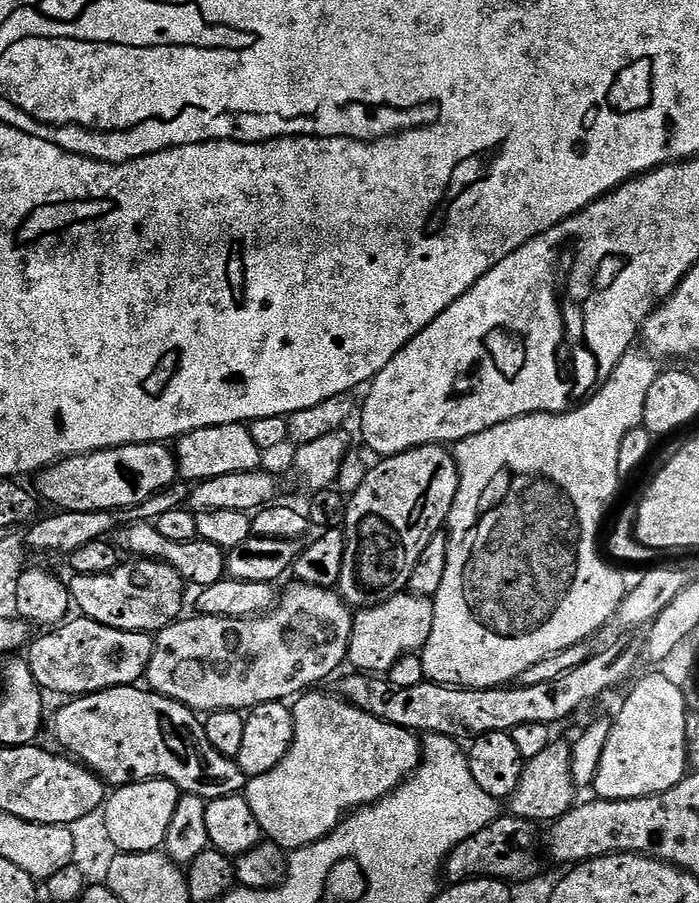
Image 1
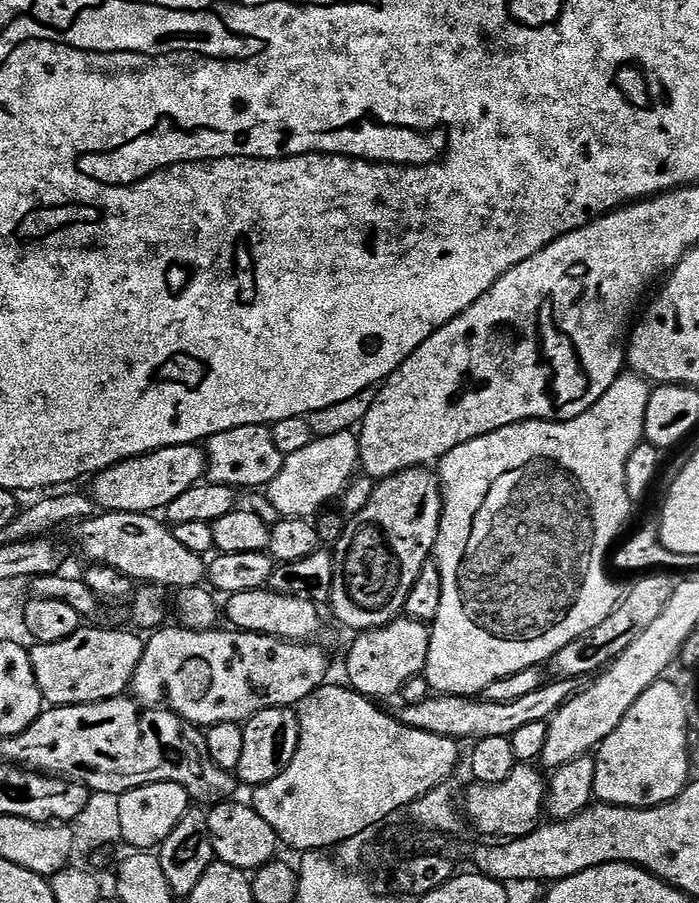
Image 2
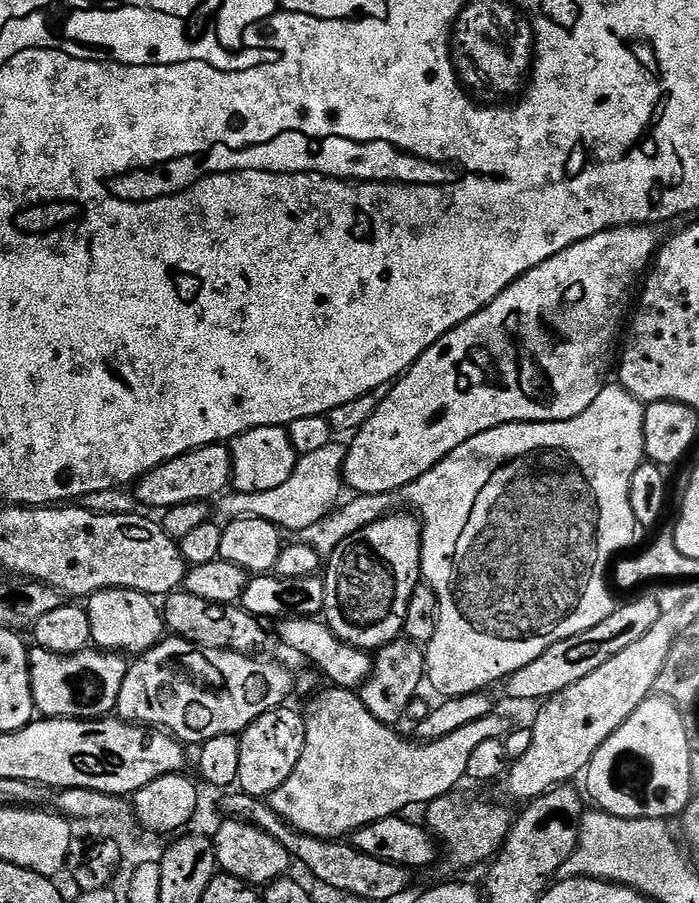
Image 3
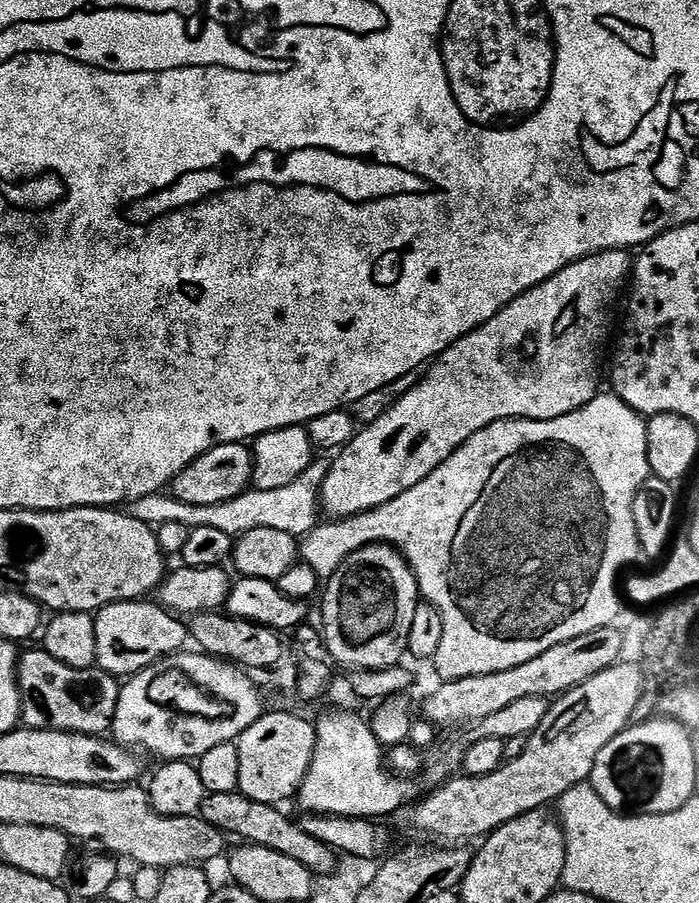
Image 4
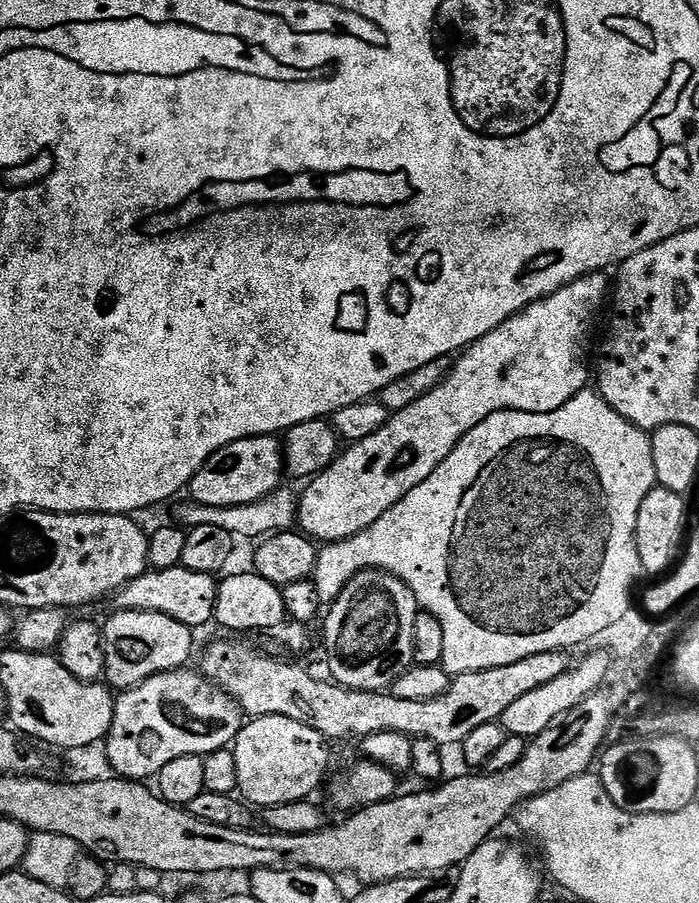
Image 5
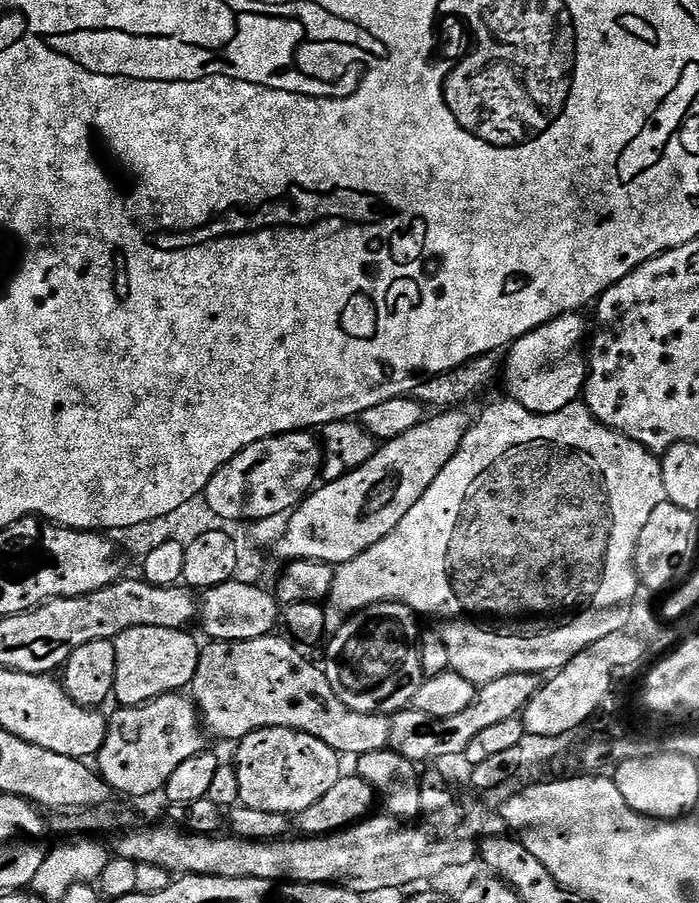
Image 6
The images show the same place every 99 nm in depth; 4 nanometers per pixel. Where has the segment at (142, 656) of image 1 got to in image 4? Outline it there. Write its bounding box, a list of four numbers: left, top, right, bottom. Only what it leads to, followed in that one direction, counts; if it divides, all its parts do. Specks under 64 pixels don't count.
[16,650,121,736]

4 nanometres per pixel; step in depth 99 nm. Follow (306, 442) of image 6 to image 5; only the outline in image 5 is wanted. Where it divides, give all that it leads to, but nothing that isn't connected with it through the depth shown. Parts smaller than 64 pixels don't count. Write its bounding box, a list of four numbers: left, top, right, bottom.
[191,435,286,507]

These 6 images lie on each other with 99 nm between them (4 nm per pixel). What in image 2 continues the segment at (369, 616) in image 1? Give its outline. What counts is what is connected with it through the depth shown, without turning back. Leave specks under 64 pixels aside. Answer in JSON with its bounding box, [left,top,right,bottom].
[344,618,431,702]

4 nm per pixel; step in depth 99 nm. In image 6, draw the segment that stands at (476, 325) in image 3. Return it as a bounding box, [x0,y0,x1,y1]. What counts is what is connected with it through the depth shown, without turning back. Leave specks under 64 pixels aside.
[274,312,588,564]

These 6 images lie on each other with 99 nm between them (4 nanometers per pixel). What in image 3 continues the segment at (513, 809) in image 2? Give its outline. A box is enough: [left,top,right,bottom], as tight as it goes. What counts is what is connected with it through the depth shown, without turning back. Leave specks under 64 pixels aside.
[426,791,513,868]

